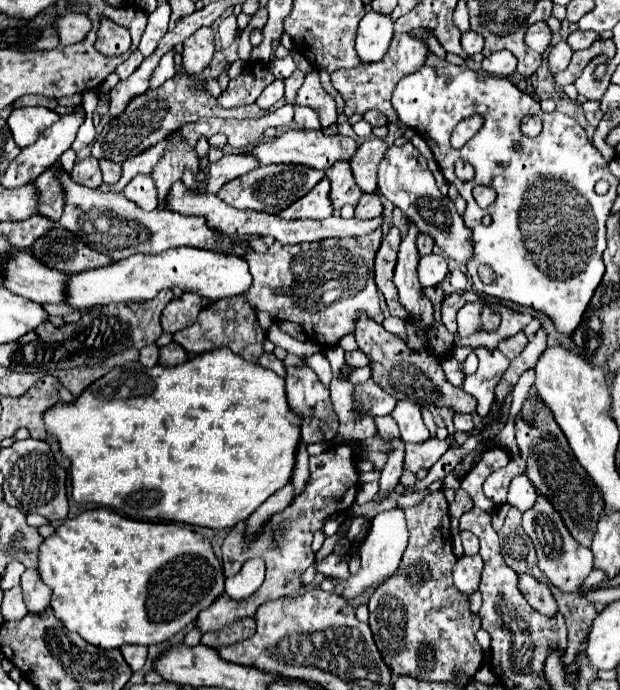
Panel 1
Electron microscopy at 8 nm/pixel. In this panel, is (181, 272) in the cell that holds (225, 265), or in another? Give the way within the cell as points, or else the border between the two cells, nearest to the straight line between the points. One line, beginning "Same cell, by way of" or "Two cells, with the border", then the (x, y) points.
Same cell, by way of (203, 261)

